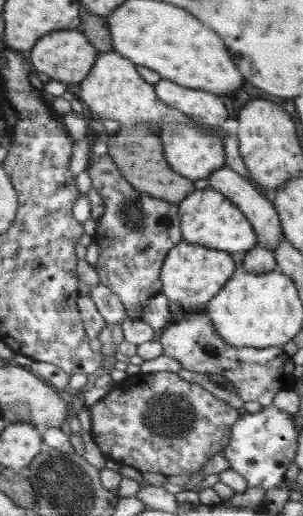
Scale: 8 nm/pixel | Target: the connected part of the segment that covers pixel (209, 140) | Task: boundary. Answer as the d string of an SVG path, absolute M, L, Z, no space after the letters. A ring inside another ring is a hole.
M163 123L159 137L164 144L164 156L168 164L177 173L183 174L193 182L197 179L207 180L213 172L226 165L226 153L222 139L209 133L200 124Z

